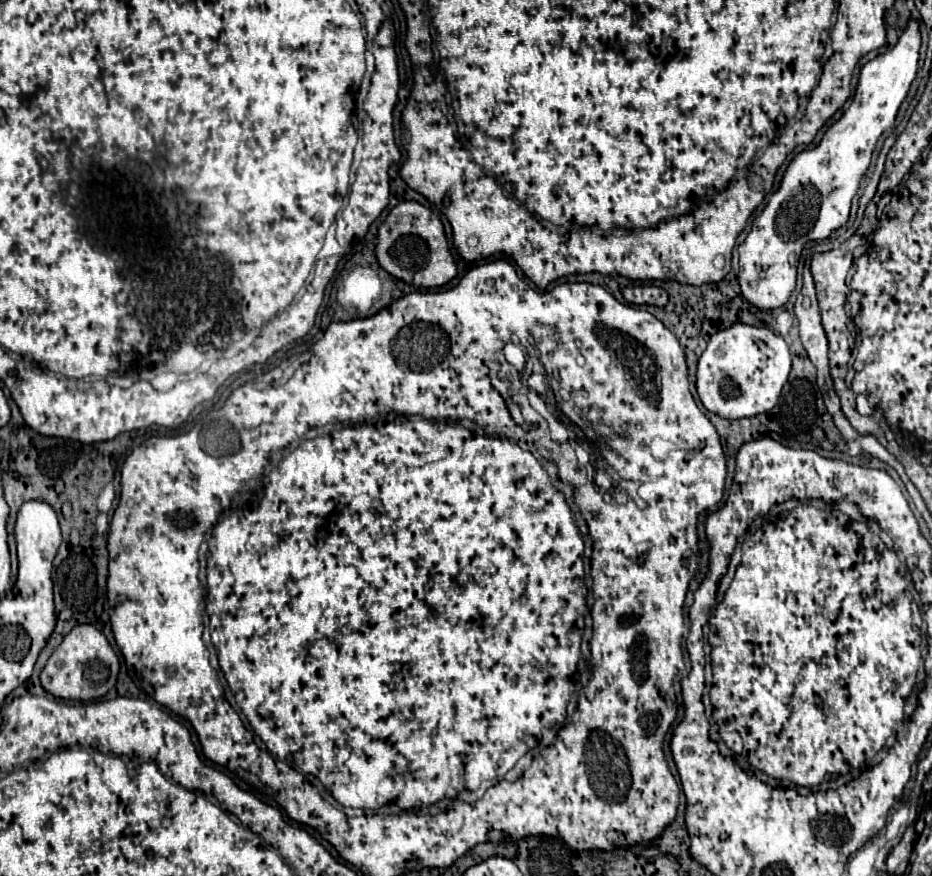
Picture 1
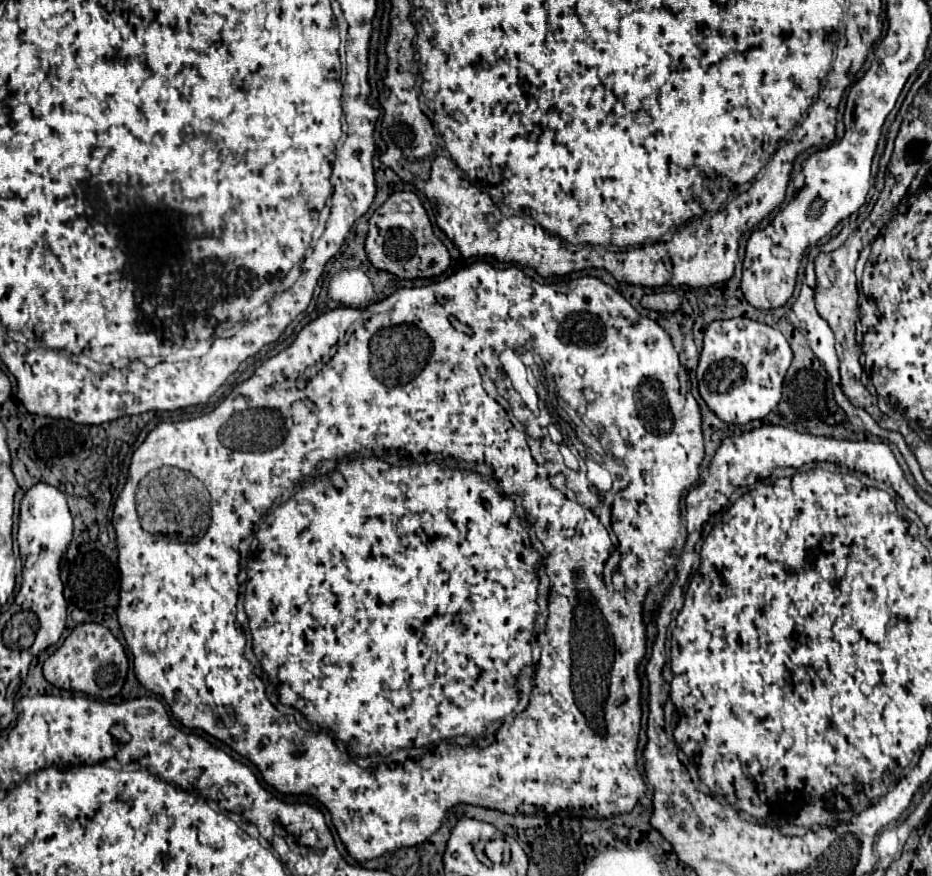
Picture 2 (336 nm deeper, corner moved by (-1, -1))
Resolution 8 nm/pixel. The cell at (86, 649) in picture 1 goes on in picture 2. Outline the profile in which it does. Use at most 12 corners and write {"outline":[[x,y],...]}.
{"outline":[[99,623],[77,625],[43,663],[51,685],[103,699],[129,659]]}

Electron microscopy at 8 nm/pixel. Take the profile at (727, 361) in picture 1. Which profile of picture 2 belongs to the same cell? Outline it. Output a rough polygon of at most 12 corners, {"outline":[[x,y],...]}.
{"outline":[[745,317],[703,335],[699,395],[725,423],[765,419],[793,353]]}

